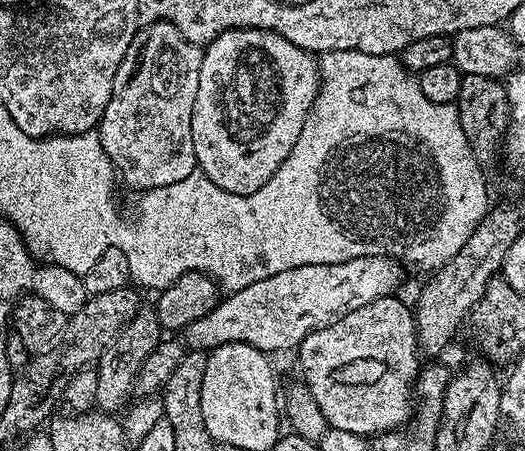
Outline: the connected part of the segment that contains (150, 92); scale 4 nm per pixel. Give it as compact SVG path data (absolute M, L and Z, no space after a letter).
M166 20L153 21L146 29L138 30L116 71L112 99L108 99L108 107L96 130L121 184L123 181L137 191L145 191L177 183L196 170L198 160L192 147L192 107L196 103L196 87L200 87L203 52L203 46L188 43L176 26Z

